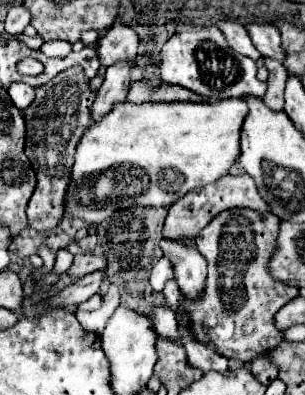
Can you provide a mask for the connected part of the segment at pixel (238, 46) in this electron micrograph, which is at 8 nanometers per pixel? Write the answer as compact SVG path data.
M219 20L215 26L223 32L227 44L229 44L235 52L245 54L245 56L253 58L255 62L261 58L261 54L257 52L257 48L255 48L253 42L251 42L247 30L245 30L239 22L235 22L235 20Z

